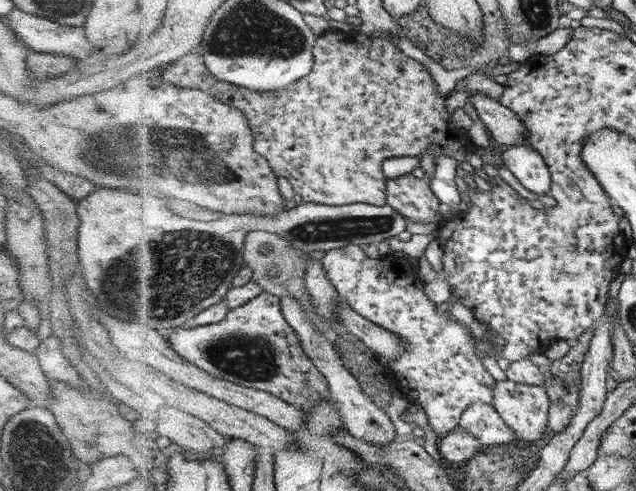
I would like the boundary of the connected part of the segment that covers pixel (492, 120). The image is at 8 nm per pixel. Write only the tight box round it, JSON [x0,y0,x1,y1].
[468,91,529,146]

